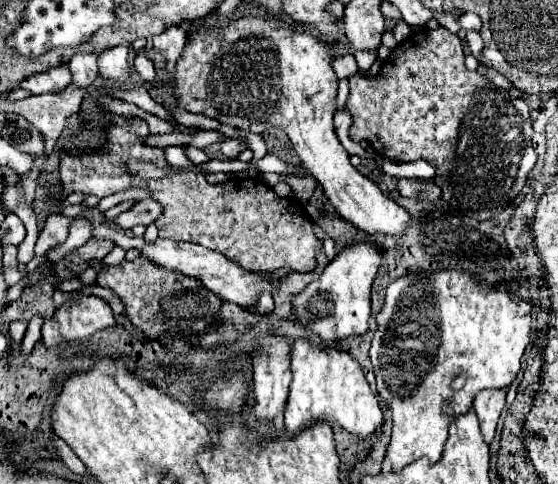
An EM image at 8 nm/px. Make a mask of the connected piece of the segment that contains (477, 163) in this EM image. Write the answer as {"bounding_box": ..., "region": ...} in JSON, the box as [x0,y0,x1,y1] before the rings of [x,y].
{"bounding_box":[347,27,537,221],"region":[[[439,27],[437,31],[429,31],[429,29],[423,29],[419,33],[413,33],[409,35],[403,43],[399,43],[391,53],[389,57],[383,61],[381,69],[377,75],[373,77],[359,77],[359,75],[353,75],[349,79],[349,99],[347,99],[347,109],[349,113],[353,115],[353,125],[351,125],[351,139],[353,141],[369,141],[369,145],[373,147],[373,151],[389,161],[417,161],[417,159],[423,159],[423,161],[429,161],[433,167],[435,167],[435,185],[441,187],[443,191],[443,201],[447,201],[453,209],[461,211],[463,215],[469,215],[473,219],[479,219],[479,221],[485,221],[485,219],[491,219],[495,215],[499,215],[505,207],[509,207],[511,199],[523,189],[525,181],[527,181],[527,175],[529,171],[535,167],[535,161],[537,161],[537,153],[533,151],[531,147],[531,139],[533,139],[533,127],[531,127],[531,117],[529,117],[529,107],[527,103],[517,97],[513,99],[505,89],[499,89],[495,87],[491,81],[487,81],[483,75],[479,73],[473,73],[465,67],[463,63],[463,45],[461,45],[461,39],[455,35],[455,33],[449,33],[447,29]]]}

